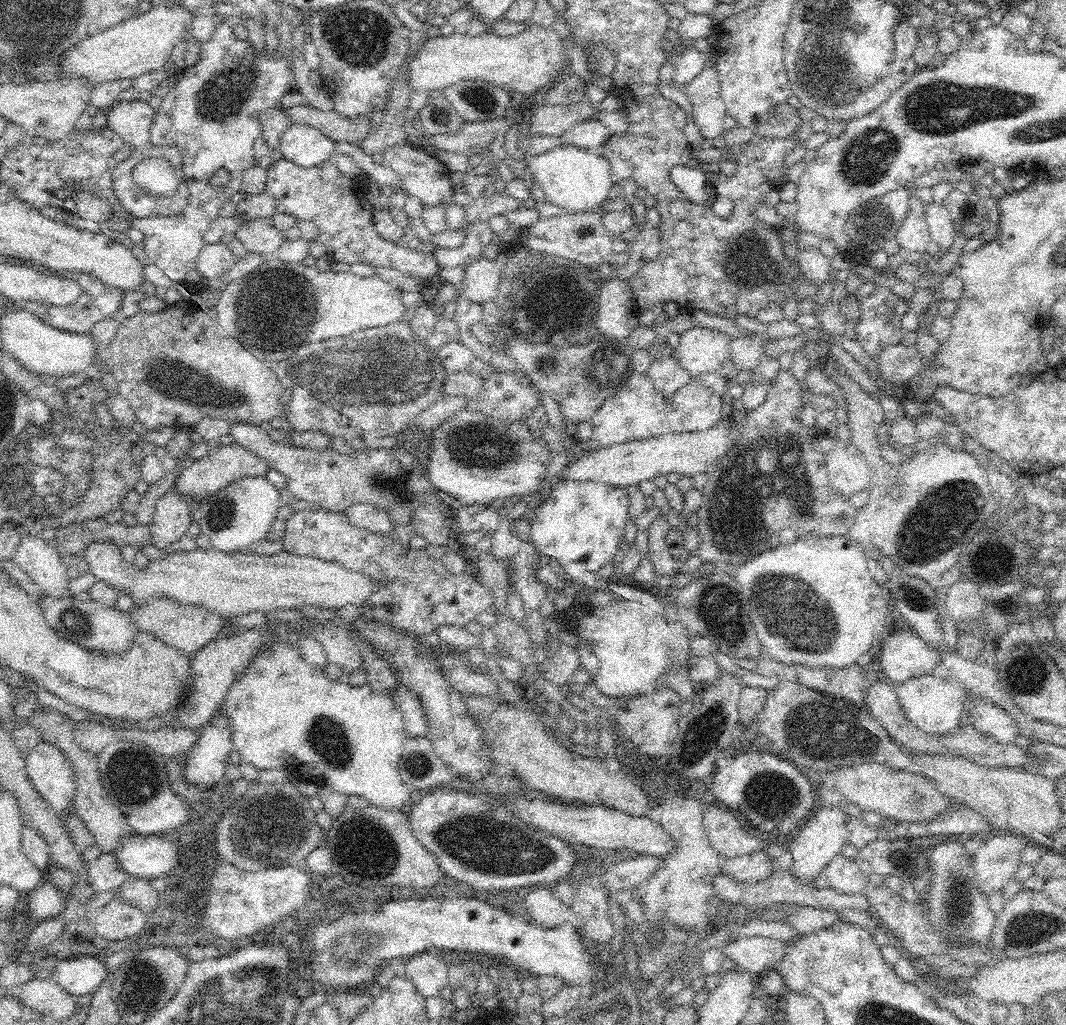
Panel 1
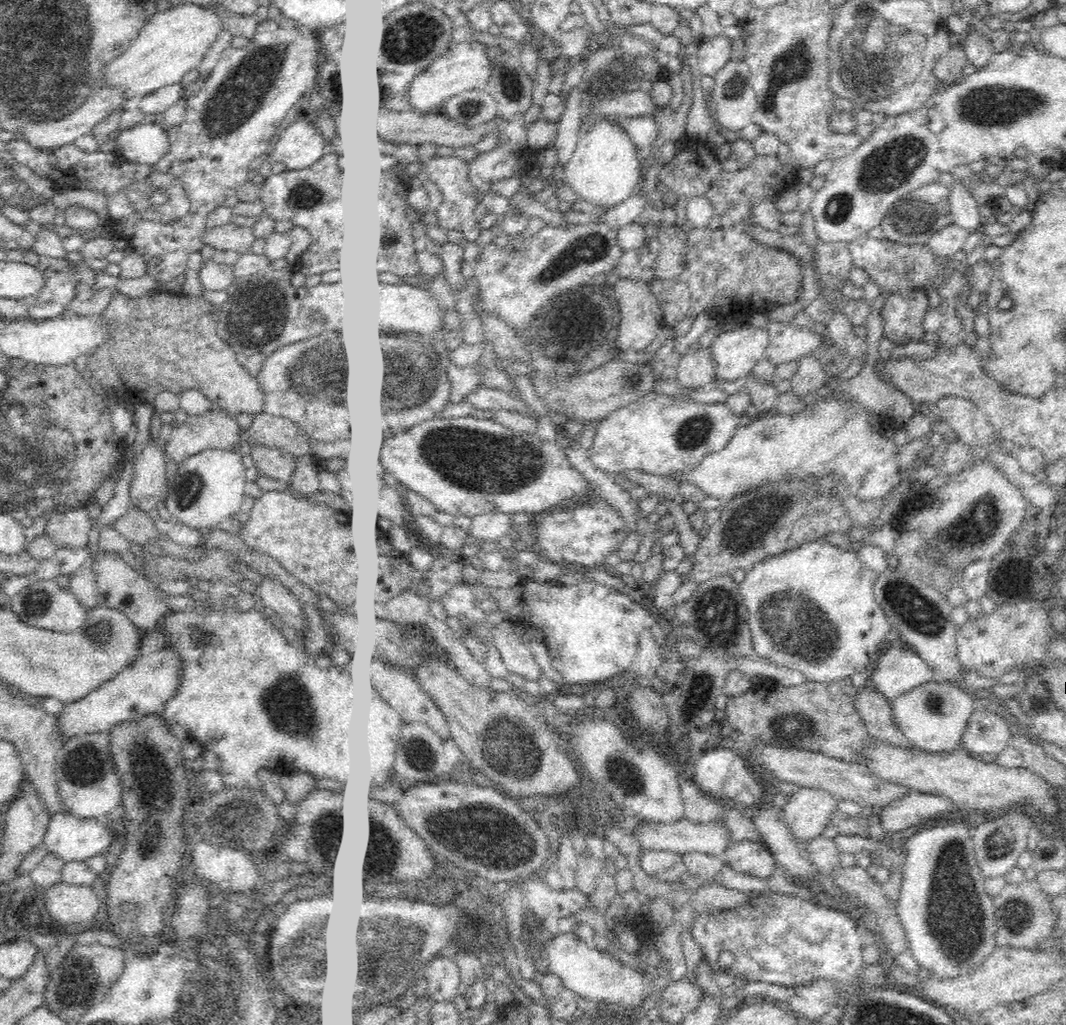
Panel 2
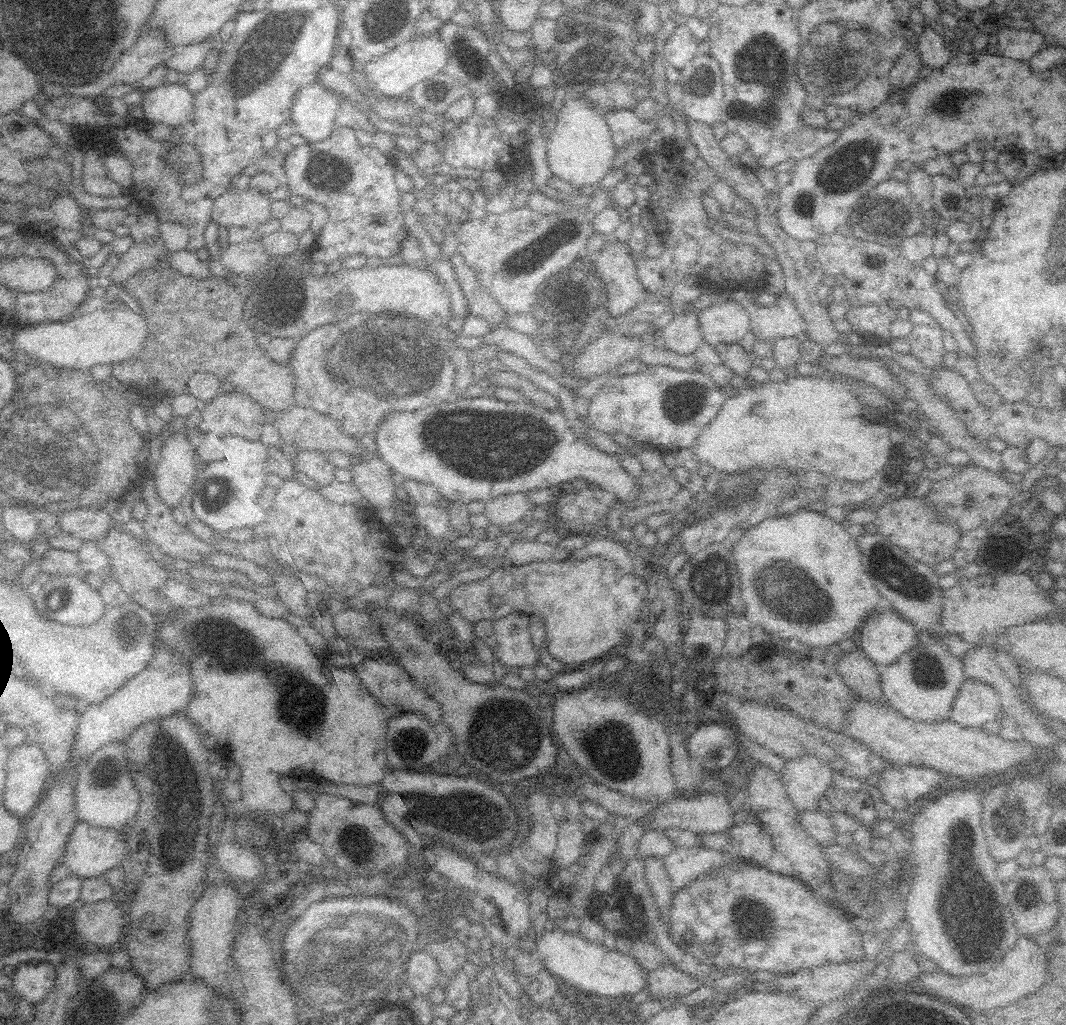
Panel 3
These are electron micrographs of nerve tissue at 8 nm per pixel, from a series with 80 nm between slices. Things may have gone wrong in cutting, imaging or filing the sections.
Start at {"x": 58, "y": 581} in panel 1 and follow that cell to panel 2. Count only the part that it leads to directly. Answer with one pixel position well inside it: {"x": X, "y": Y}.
{"x": 3, "y": 532}

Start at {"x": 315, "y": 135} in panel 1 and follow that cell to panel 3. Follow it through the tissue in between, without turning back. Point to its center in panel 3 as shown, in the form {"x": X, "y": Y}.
{"x": 313, "y": 110}

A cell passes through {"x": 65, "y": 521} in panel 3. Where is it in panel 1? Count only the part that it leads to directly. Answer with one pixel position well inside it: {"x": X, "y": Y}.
{"x": 235, "y": 585}

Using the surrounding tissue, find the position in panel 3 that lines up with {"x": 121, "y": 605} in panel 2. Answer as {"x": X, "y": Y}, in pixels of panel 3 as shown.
{"x": 150, "y": 605}

